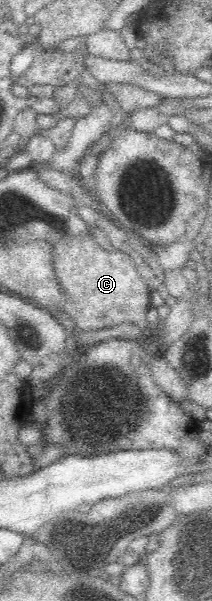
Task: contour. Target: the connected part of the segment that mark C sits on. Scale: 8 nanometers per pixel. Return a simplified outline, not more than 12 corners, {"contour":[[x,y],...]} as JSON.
{"contour":[[92,234],[52,246],[75,331],[133,325],[149,337],[135,255]]}

